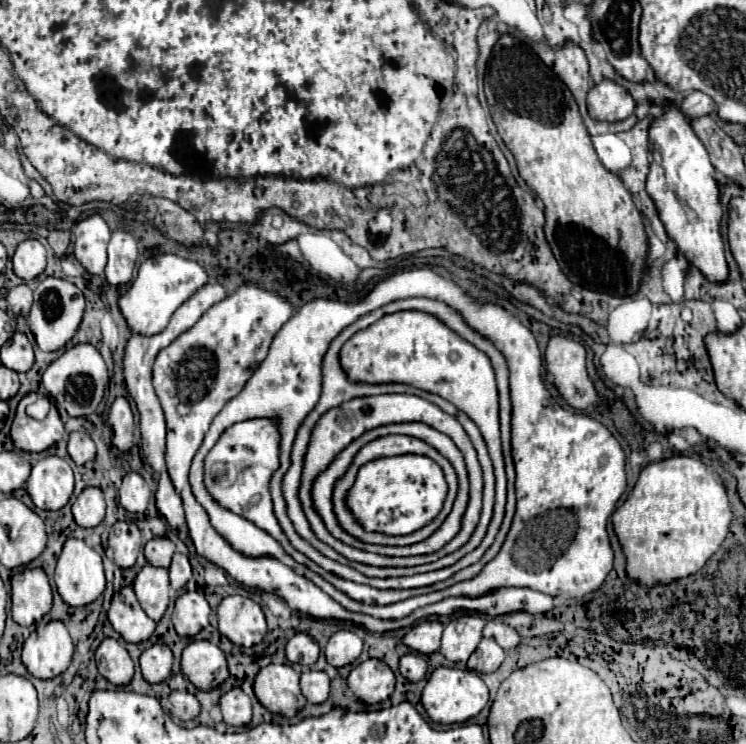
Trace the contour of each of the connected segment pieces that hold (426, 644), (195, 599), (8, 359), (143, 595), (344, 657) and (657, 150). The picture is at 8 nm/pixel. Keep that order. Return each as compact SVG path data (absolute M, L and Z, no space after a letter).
M435 619L421 621L411 627L411 631L403 637L403 643L411 651L417 651L421 655L429 655L439 649L441 633L443 633L443 625L439 621L435 621Z
M185 591L175 601L175 611L173 611L173 625L177 635L181 637L197 635L201 629L209 625L209 615L211 607L207 599L197 591Z
M15 333L3 347L1 347L1 363L17 373L29 371L34 364L34 350L27 341L25 333Z
M145 565L135 581L133 581L135 595L143 607L143 611L153 619L159 621L169 605L169 571L159 569L153 565Z
M337 631L335 635L331 635L325 647L327 663L333 667L349 665L361 655L361 649L363 649L363 641L353 631Z
M677 105L667 107L665 113L651 123L649 143L653 163L647 175L647 193L659 211L659 219L665 225L667 235L685 259L711 283L725 283L729 277L729 267L725 261L723 237L719 233L723 209L719 201L715 167L709 161L707 149Z

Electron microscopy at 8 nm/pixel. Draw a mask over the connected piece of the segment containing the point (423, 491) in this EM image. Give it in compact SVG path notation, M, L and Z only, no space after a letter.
M401 455L369 461L357 471L353 487L347 491L345 503L365 531L385 535L407 535L429 525L441 511L448 486L441 467L429 457Z

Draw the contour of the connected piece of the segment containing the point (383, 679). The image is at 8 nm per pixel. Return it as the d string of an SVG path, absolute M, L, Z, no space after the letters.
M367 659L351 669L347 683L361 703L375 705L391 697L395 689L395 673L387 663L379 659Z

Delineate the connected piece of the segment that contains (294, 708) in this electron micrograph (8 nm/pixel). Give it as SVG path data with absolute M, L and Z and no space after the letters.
M267 665L255 679L255 695L259 703L275 715L293 717L307 699L299 689L299 673L291 665Z

